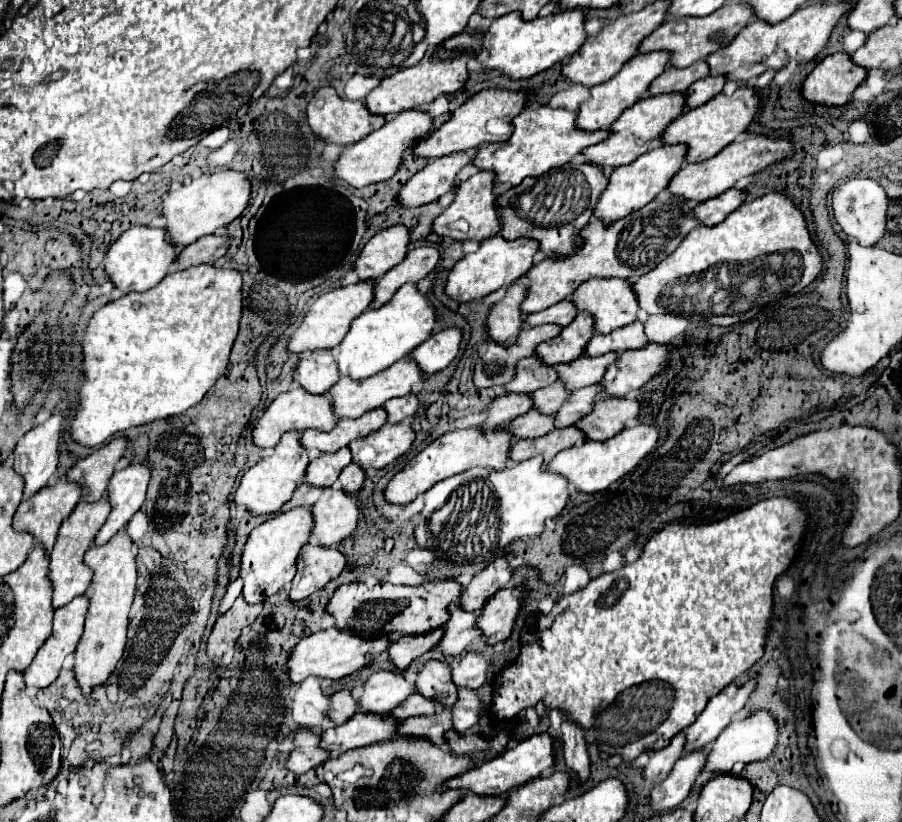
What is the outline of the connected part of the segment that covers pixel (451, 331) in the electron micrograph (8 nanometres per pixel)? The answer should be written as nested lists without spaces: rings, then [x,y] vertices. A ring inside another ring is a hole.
[[[446,328],[442,332],[436,332],[428,342],[422,342],[410,356],[418,366],[424,370],[424,374],[434,374],[444,370],[460,350],[462,342],[462,330],[458,328]]]

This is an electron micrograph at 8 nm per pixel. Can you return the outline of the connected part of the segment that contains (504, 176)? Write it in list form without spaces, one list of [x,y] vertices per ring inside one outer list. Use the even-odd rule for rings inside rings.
[[[538,106],[534,110],[528,108],[512,120],[514,132],[510,140],[502,144],[480,146],[472,164],[480,166],[482,170],[494,170],[498,184],[510,182],[512,186],[518,186],[528,176],[540,176],[552,168],[560,168],[568,164],[574,156],[584,152],[584,148],[598,144],[610,136],[610,130],[588,132],[578,128],[576,118],[578,112],[570,112],[566,108],[548,108],[548,106]]]

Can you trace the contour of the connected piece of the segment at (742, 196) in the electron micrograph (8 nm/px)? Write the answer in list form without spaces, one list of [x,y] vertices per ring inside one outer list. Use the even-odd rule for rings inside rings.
[[[726,190],[724,194],[706,200],[704,204],[700,204],[694,210],[694,218],[700,218],[700,222],[704,222],[706,226],[714,226],[720,224],[724,218],[728,218],[736,208],[740,208],[740,204],[746,200],[746,192],[742,190]]]

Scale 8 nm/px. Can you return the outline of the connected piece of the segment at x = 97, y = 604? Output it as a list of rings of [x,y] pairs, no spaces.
[[[126,530],[116,532],[106,544],[92,546],[86,552],[86,564],[94,570],[92,578],[92,596],[90,608],[86,614],[84,634],[76,648],[76,680],[84,694],[88,694],[94,686],[104,684],[114,670],[126,648],[126,628],[128,628],[128,610],[132,606],[134,590],[136,590],[136,552],[138,546],[132,542]]]

